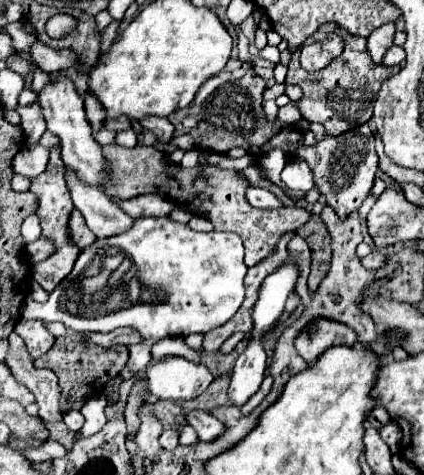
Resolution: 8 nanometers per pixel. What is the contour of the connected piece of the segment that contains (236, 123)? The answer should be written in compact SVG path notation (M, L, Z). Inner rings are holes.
M228 60L222 74L216 74L214 78L204 82L196 98L192 100L192 104L184 110L176 110L174 114L168 116L168 120L176 126L176 130L180 130L180 120L184 116L194 114L200 124L198 128L190 130L190 134L194 136L196 148L200 150L214 150L214 152L226 154L228 150L240 146L258 160L270 150L280 148L286 154L286 158L292 158L292 154L300 146L304 146L304 132L300 132L296 126L282 124L280 120L276 122L266 120L266 114L262 108L264 90L266 90L266 82L252 70L250 64L242 64L240 60ZM288 130L290 130L290 144L284 142L282 138L282 132L288 132Z

